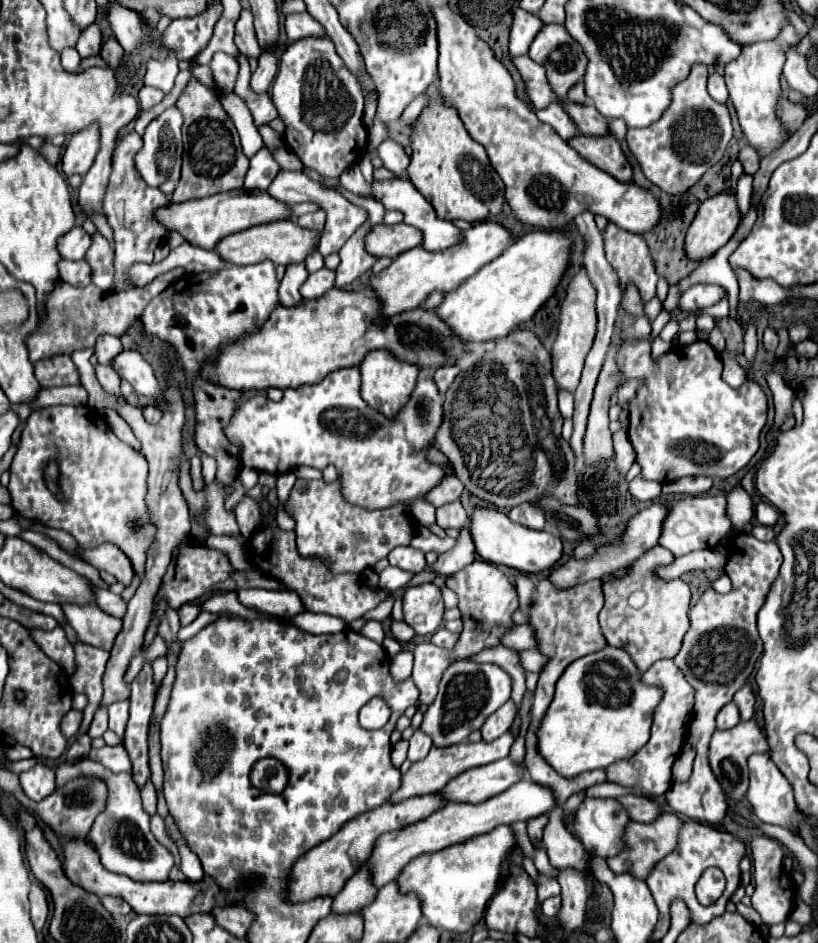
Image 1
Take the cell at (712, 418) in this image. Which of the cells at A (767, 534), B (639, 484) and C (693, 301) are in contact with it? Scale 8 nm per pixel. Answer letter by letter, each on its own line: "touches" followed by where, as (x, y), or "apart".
A: apart
B: touches (650, 480)
C: apart

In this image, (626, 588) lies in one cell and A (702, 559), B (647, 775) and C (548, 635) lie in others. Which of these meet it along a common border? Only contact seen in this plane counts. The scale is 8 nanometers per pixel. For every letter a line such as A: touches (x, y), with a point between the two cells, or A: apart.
A: touches (664, 565)
B: touches (656, 662)
C: touches (599, 613)

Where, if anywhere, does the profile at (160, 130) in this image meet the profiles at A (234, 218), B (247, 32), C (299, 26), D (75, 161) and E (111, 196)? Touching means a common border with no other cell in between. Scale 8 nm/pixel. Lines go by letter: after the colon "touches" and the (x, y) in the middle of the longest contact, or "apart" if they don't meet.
A: apart
B: apart
C: apart
D: apart
E: touches (137, 170)

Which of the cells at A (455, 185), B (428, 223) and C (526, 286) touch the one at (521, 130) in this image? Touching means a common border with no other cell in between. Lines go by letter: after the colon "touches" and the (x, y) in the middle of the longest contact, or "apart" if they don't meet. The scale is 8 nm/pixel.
A: touches (474, 140)
B: apart
C: touches (549, 229)

